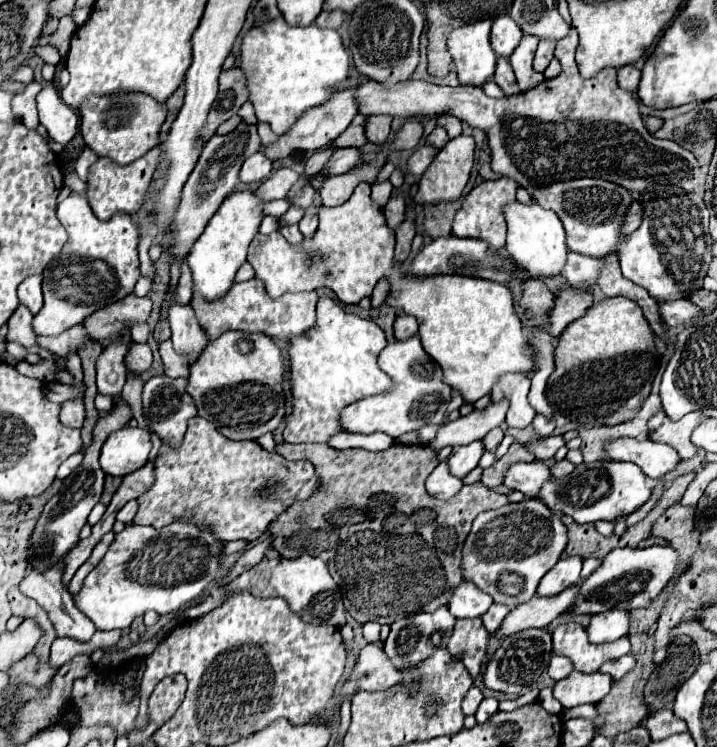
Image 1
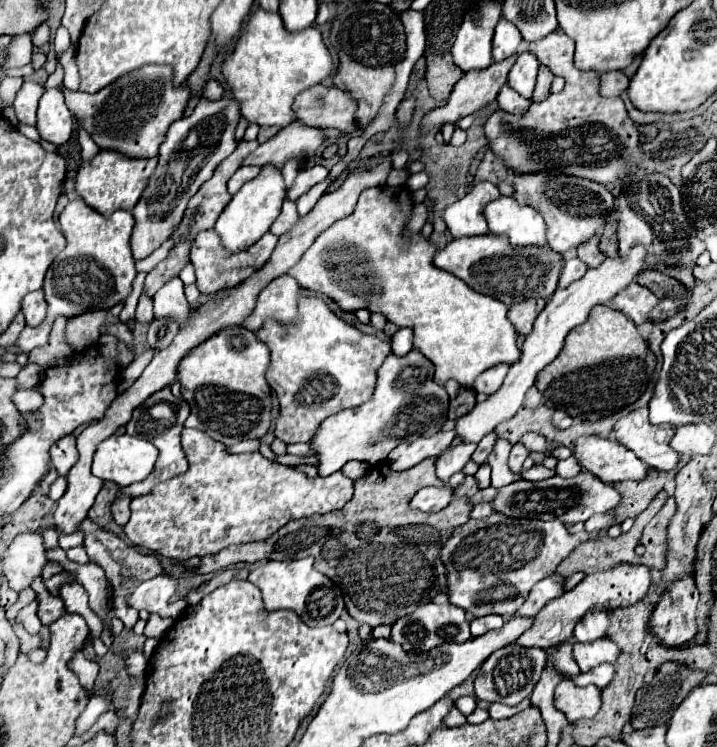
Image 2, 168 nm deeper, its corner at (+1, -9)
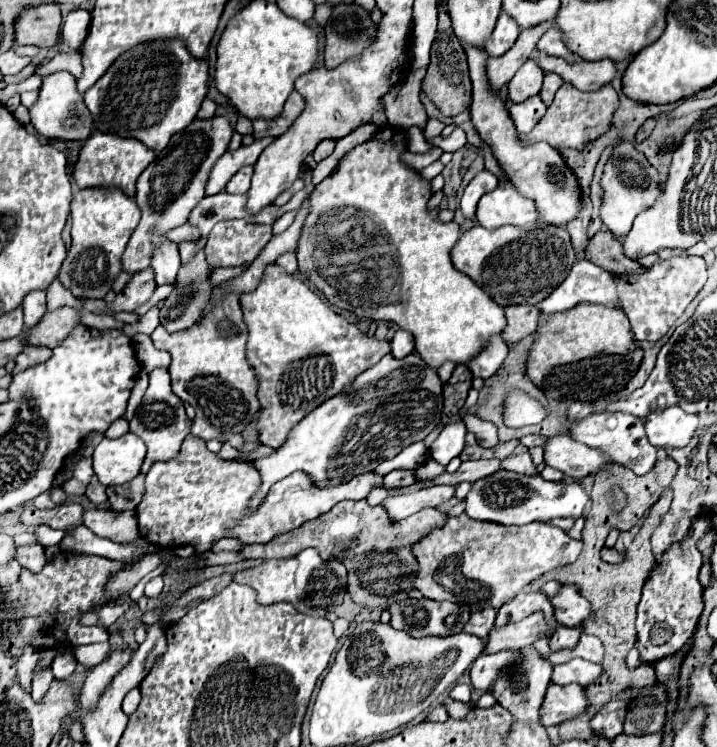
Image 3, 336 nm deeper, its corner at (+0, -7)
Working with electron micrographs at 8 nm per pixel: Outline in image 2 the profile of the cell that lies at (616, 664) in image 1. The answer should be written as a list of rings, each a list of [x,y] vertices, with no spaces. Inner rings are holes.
[[[602,664],[602,666],[596,666],[596,668],[590,670],[590,672],[584,672],[584,674],[576,676],[574,682],[576,682],[578,686],[594,684],[594,686],[598,686],[598,688],[604,688],[604,686],[608,686],[608,684],[612,682],[614,674],[616,674],[614,664]]]

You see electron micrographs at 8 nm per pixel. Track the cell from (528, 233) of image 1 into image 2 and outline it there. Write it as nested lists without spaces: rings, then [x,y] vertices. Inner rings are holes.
[[[500,196],[484,208],[484,216],[488,220],[488,228],[496,236],[506,236],[512,246],[548,246],[546,240],[546,222],[544,218],[530,206],[518,204],[514,198]]]

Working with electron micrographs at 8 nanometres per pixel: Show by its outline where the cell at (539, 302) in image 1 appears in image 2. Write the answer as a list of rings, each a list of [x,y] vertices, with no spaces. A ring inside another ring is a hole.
[[[526,298],[522,302],[516,302],[508,310],[508,320],[514,324],[516,332],[526,336],[532,330],[534,318],[542,312],[546,300],[544,298]]]

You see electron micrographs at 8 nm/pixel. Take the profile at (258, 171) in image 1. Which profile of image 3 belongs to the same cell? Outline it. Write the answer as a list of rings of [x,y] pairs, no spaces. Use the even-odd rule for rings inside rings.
[[[245,166],[241,168],[227,184],[225,192],[229,194],[245,194],[251,188],[251,176],[253,176],[253,166]]]

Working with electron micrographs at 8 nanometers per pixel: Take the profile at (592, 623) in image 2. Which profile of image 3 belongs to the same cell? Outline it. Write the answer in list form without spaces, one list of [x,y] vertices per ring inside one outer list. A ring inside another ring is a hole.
[[[563,584],[561,590],[551,598],[553,610],[555,610],[555,620],[563,626],[581,626],[585,618],[591,614],[589,602],[577,592],[575,586]]]

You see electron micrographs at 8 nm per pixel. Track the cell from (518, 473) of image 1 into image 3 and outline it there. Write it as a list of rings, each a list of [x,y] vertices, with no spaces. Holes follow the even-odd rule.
[[[465,414],[463,422],[467,426],[467,430],[471,430],[477,436],[477,444],[483,448],[493,448],[499,444],[497,440],[497,428],[491,422],[485,422],[473,414]]]

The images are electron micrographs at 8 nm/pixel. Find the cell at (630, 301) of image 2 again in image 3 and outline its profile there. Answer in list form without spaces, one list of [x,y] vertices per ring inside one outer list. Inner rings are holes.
[[[577,260],[565,278],[565,282],[547,296],[547,300],[539,302],[537,308],[541,314],[563,312],[573,308],[579,302],[617,306],[615,294],[615,276],[587,260]]]

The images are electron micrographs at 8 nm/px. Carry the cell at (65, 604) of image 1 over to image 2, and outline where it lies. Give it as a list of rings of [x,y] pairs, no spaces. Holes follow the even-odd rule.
[[[18,534],[6,554],[4,560],[4,572],[8,578],[8,584],[12,590],[20,592],[32,586],[32,582],[42,576],[44,566],[48,564],[46,546],[42,542],[40,534]]]

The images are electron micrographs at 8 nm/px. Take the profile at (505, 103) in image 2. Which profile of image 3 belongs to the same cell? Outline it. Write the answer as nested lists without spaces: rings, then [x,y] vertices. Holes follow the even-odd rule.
[[[531,96],[529,100],[525,100],[521,104],[509,102],[509,112],[517,126],[519,136],[529,134],[533,130],[533,126],[543,118],[545,110],[547,110],[547,106],[543,104],[543,100],[539,96]]]

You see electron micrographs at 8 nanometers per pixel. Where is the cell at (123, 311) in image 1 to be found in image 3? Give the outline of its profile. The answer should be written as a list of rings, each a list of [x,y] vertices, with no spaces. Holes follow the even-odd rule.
[[[67,306],[57,308],[53,312],[47,312],[35,328],[29,328],[25,332],[25,340],[31,346],[55,348],[69,336],[69,332],[77,324],[79,324],[79,314],[75,308],[67,308]]]

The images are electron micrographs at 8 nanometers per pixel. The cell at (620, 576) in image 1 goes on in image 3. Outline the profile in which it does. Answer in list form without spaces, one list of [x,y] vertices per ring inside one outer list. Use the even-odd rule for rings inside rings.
[[[535,612],[519,622],[505,624],[501,628],[491,628],[491,636],[487,640],[487,650],[483,654],[493,654],[499,650],[523,650],[531,646],[541,634],[551,636],[555,626],[547,626],[541,612]]]

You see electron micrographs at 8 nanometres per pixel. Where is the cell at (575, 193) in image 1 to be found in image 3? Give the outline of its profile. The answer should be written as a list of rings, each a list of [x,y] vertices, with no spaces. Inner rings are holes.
[[[461,42],[467,54],[467,64],[469,64],[469,74],[473,82],[473,102],[471,102],[471,120],[481,136],[481,140],[493,150],[497,162],[505,170],[507,178],[511,184],[527,198],[535,200],[535,206],[539,214],[543,216],[545,222],[565,226],[575,214],[581,210],[581,192],[579,192],[579,182],[575,174],[567,168],[565,160],[561,154],[551,148],[547,142],[537,142],[531,146],[521,144],[519,134],[515,132],[515,124],[511,124],[511,116],[507,116],[507,106],[505,100],[491,92],[487,88],[487,72],[483,72],[483,64],[487,64],[489,54],[483,48],[467,48],[467,44]]]

